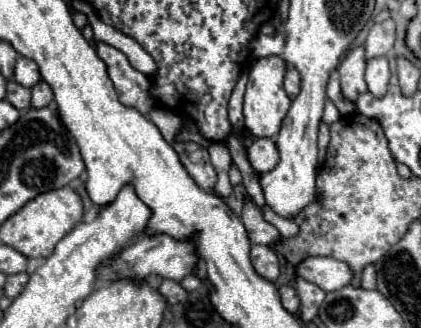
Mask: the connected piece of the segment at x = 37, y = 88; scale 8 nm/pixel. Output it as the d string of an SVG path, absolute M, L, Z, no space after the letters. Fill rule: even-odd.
M40 81L32 87L32 107L48 107L54 101L54 93L46 81Z

